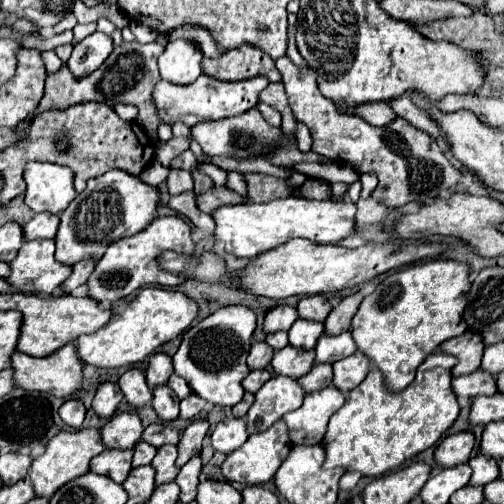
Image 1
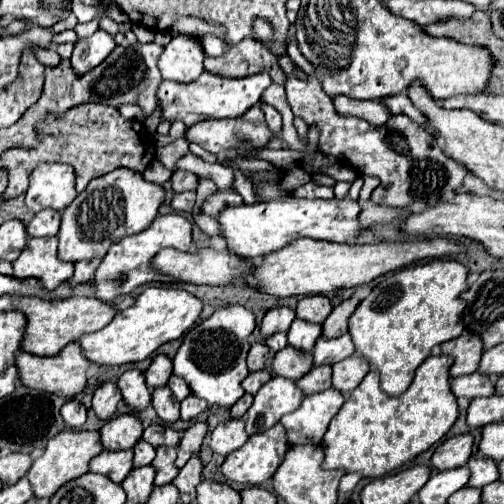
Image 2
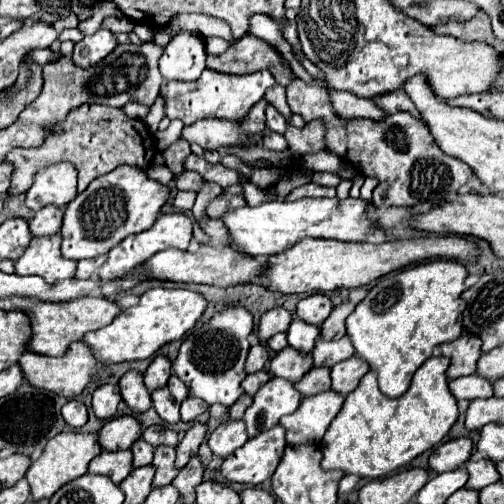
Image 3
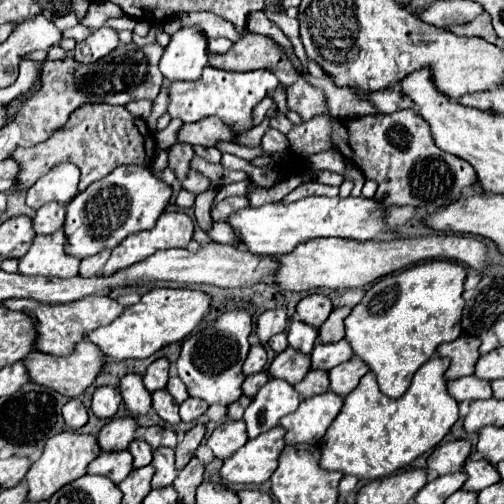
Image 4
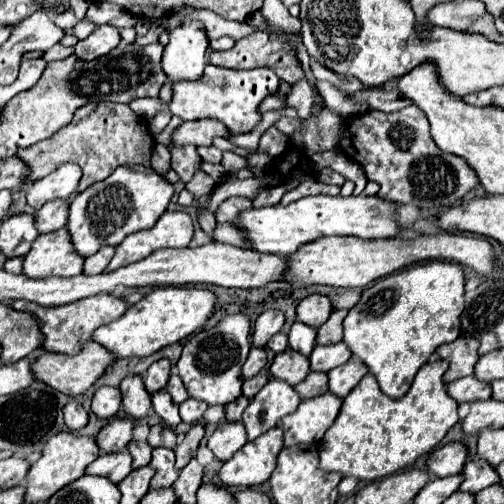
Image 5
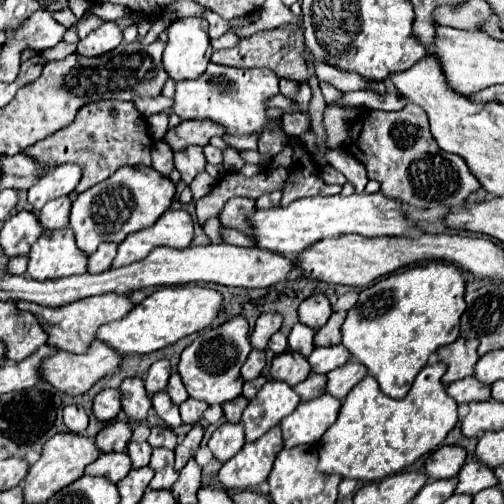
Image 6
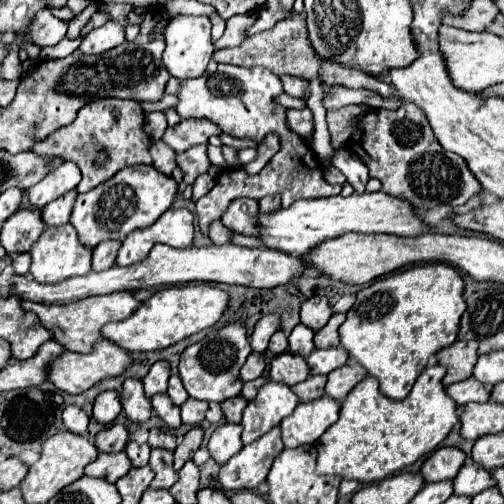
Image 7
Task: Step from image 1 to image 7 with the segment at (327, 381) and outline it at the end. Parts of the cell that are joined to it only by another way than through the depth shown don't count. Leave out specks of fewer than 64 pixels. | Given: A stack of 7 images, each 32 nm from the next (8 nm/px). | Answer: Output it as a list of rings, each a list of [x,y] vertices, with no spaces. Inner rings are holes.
[[[310,376],[308,380],[292,386],[292,392],[300,398],[300,402],[310,402],[324,396],[324,386],[326,386],[326,376]]]

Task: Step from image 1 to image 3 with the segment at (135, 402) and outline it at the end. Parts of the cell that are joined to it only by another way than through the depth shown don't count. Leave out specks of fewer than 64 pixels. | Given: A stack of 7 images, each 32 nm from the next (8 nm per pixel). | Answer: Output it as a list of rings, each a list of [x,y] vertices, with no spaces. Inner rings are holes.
[[[128,370],[122,378],[120,378],[120,392],[124,402],[130,406],[130,410],[134,414],[142,414],[146,412],[152,402],[150,402],[150,392],[144,386],[144,376],[136,370]]]

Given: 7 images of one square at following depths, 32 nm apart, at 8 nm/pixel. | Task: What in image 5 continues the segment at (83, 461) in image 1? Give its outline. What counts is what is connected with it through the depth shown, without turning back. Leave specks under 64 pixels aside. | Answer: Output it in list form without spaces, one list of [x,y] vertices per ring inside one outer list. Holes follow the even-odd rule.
[[[60,432],[52,436],[38,462],[30,466],[30,472],[26,474],[26,502],[44,502],[48,500],[54,492],[58,492],[62,486],[74,482],[76,478],[84,476],[86,466],[94,462],[100,454],[100,448],[96,446],[96,440],[90,436],[74,434],[74,432]]]

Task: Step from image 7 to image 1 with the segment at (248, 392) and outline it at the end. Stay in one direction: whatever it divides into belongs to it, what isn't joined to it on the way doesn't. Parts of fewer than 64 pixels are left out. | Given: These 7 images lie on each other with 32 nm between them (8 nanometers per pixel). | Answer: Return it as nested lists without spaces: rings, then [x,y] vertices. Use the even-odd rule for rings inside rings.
[[[252,370],[246,378],[244,378],[244,382],[242,382],[242,386],[244,386],[244,390],[246,392],[258,392],[260,388],[262,388],[262,384],[266,384],[268,380],[272,378],[272,372],[270,370]]]

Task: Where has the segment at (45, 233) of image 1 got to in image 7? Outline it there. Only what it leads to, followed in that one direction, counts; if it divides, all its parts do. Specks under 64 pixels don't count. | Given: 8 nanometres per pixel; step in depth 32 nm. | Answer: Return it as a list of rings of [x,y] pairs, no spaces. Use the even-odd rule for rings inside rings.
[[[70,190],[66,192],[64,196],[48,202],[42,210],[40,210],[40,218],[46,226],[50,228],[56,228],[60,224],[66,224],[70,214],[72,214],[72,206],[74,206],[74,200],[76,200],[78,192],[76,190]]]

